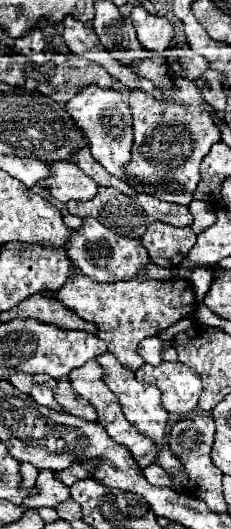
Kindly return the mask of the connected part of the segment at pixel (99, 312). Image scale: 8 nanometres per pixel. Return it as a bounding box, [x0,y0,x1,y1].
[58,273,196,371]

